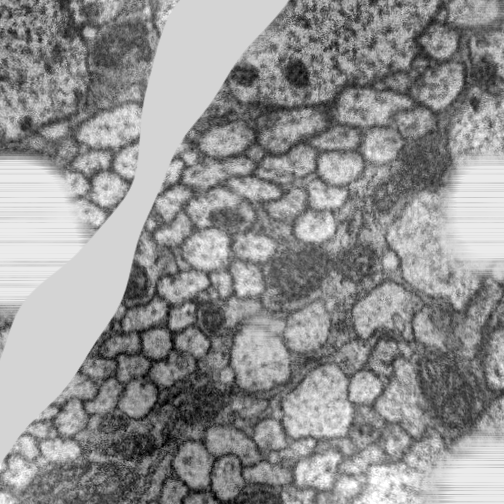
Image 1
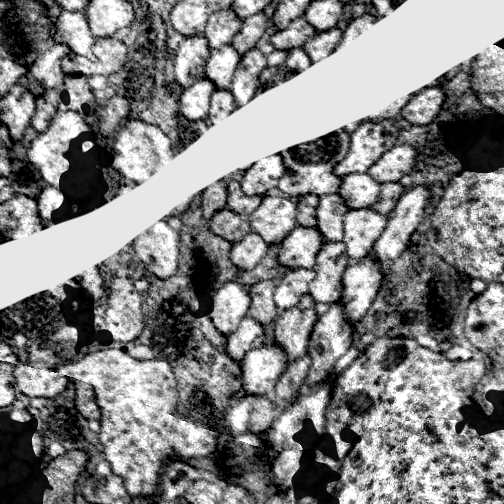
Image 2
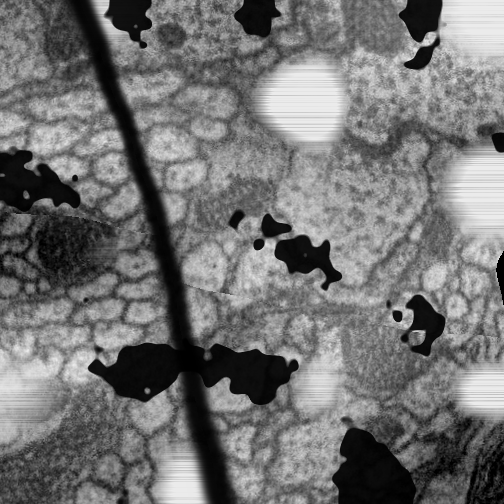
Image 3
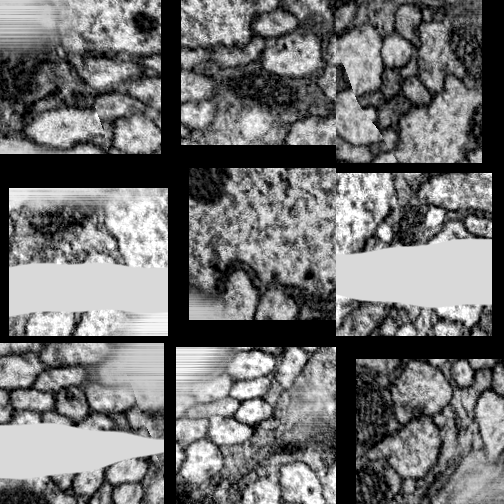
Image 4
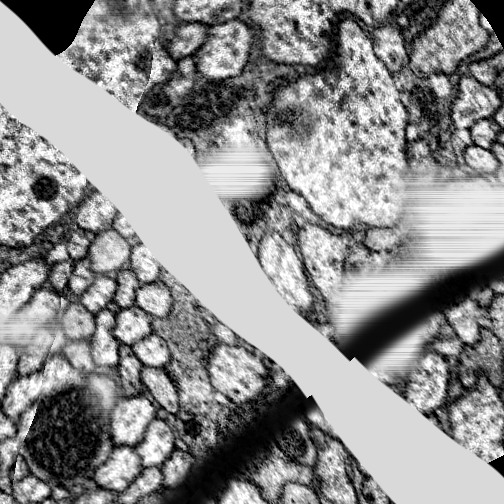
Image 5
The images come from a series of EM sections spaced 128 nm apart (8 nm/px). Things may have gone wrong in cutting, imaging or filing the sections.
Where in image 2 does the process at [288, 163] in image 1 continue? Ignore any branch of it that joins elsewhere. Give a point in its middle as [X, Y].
[291, 328]

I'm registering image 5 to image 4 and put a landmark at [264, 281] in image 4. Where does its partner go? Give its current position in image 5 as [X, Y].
[375, 27]

